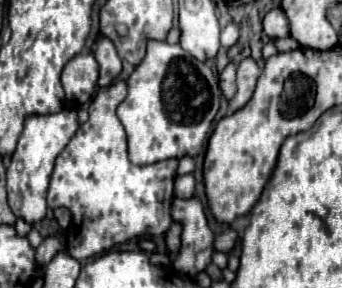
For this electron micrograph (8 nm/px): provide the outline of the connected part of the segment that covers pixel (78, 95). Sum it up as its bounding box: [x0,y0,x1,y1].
[62,52,98,104]

